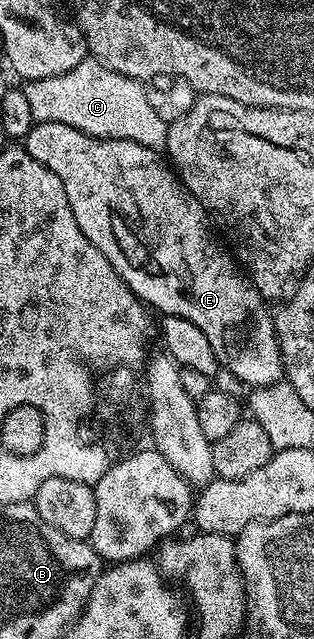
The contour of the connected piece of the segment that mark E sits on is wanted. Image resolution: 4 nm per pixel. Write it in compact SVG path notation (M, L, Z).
M44 121L38 122L37 127L29 131L29 135L25 138L25 148L29 155L33 155L33 159L37 159L37 163L49 167L49 171L53 171L57 179L61 179L65 187L65 195L69 195L69 207L77 219L77 227L81 227L85 239L89 239L89 243L93 243L93 247L97 247L97 251L101 251L101 255L105 255L105 259L113 263L117 275L125 279L127 286L139 296L139 300L144 305L150 307L156 314L159 312L159 315L163 317L180 317L189 319L189 323L197 323L197 331L201 331L209 339L210 345L213 346L213 355L217 355L220 366L233 371L237 379L243 381L245 386L276 385L278 381L284 380L283 356L279 350L279 340L275 334L275 319L268 302L264 301L257 287L237 264L234 256L224 248L220 238L211 237L213 225L207 216L207 209L183 186L175 170L169 167L168 162L156 150L145 147L141 143L122 141L112 137L90 137L85 131L77 131L77 127L65 127L61 123L45 123Z

